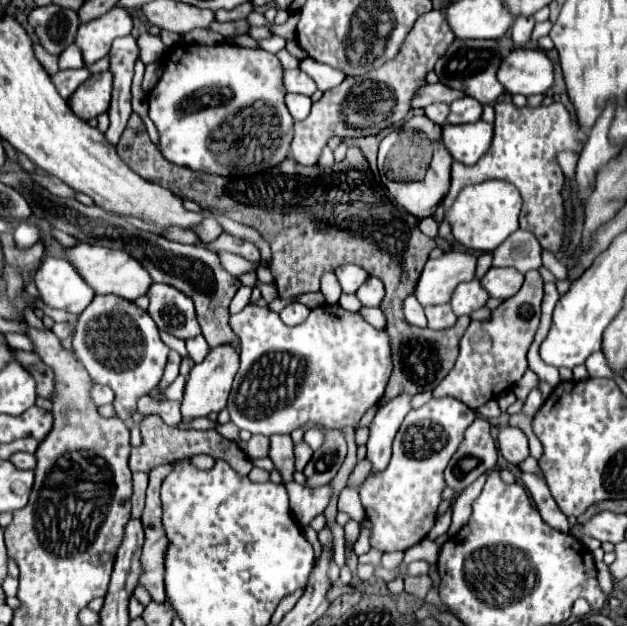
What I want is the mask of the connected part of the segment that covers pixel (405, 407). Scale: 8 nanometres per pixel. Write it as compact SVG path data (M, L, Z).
M397 396L385 406L379 408L375 414L371 426L369 426L369 442L367 442L367 460L371 462L371 472L383 472L391 458L391 444L393 438L405 418L405 414L411 410L409 404L411 396Z

